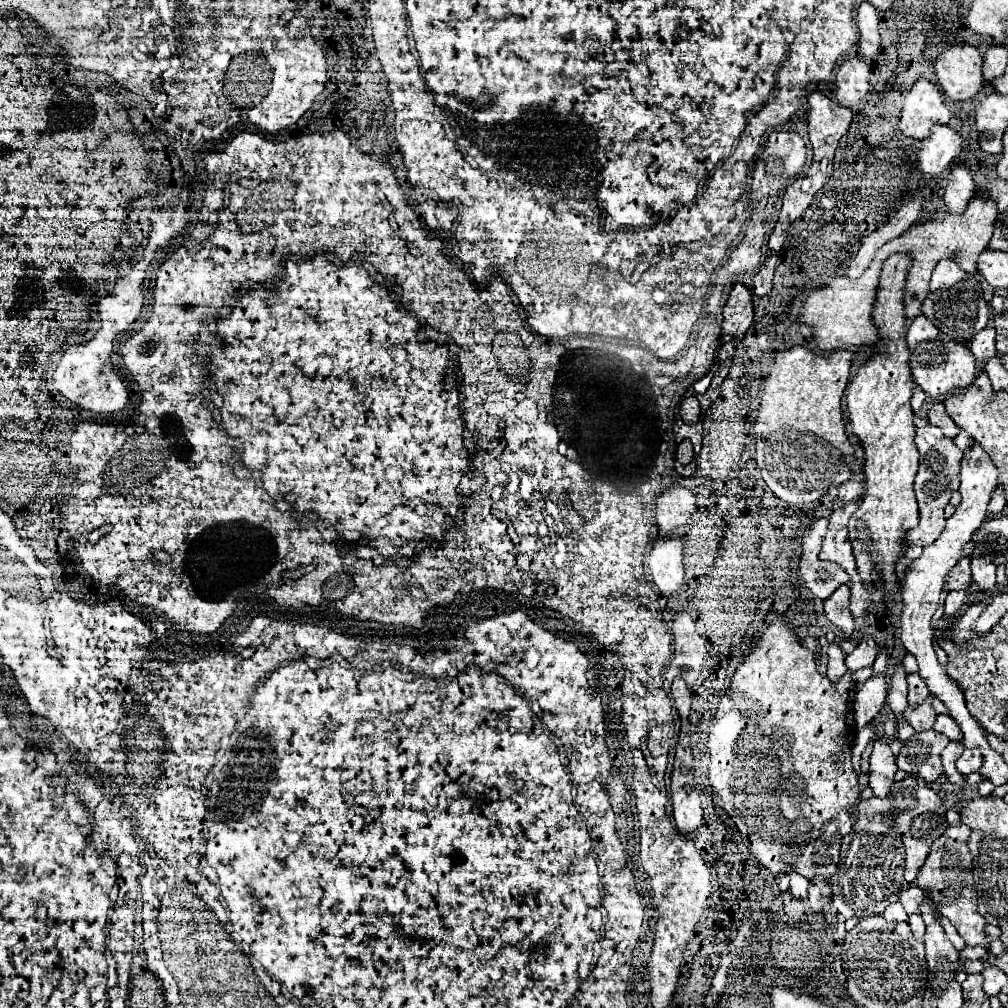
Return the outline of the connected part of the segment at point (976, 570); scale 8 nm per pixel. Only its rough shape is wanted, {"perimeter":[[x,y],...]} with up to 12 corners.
{"perimeter":[[973,558],[971,574],[981,592],[995,590],[995,564]]}

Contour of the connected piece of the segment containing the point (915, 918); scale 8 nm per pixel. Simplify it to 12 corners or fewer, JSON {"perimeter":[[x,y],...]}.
{"perimeter":[[921,914],[909,916],[911,932],[917,940],[923,940],[925,924]]}

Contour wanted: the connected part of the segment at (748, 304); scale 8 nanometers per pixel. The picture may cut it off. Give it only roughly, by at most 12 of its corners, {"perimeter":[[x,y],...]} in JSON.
{"perimeter":[[733,286],[725,304],[723,336],[747,334],[753,324],[751,292]]}

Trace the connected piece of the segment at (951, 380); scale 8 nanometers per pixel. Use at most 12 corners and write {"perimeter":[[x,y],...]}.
{"perimeter":[[923,314],[909,326],[911,376],[927,396],[967,388],[969,348]]}

